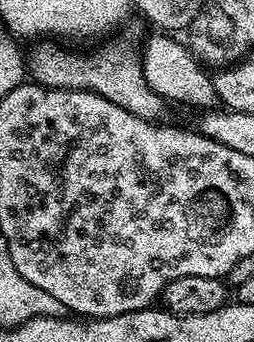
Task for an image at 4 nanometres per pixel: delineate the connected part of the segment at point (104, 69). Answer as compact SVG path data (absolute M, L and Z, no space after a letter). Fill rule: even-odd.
M42 40L31 54L28 54L28 74L39 86L57 90L87 90L112 100L120 108L132 112L149 122L158 122L161 114L168 109L167 103L150 89L146 77L142 75L142 59L139 51L133 50L126 42L106 40L91 54L69 54L65 45ZM34 77L34 78L33 78Z

